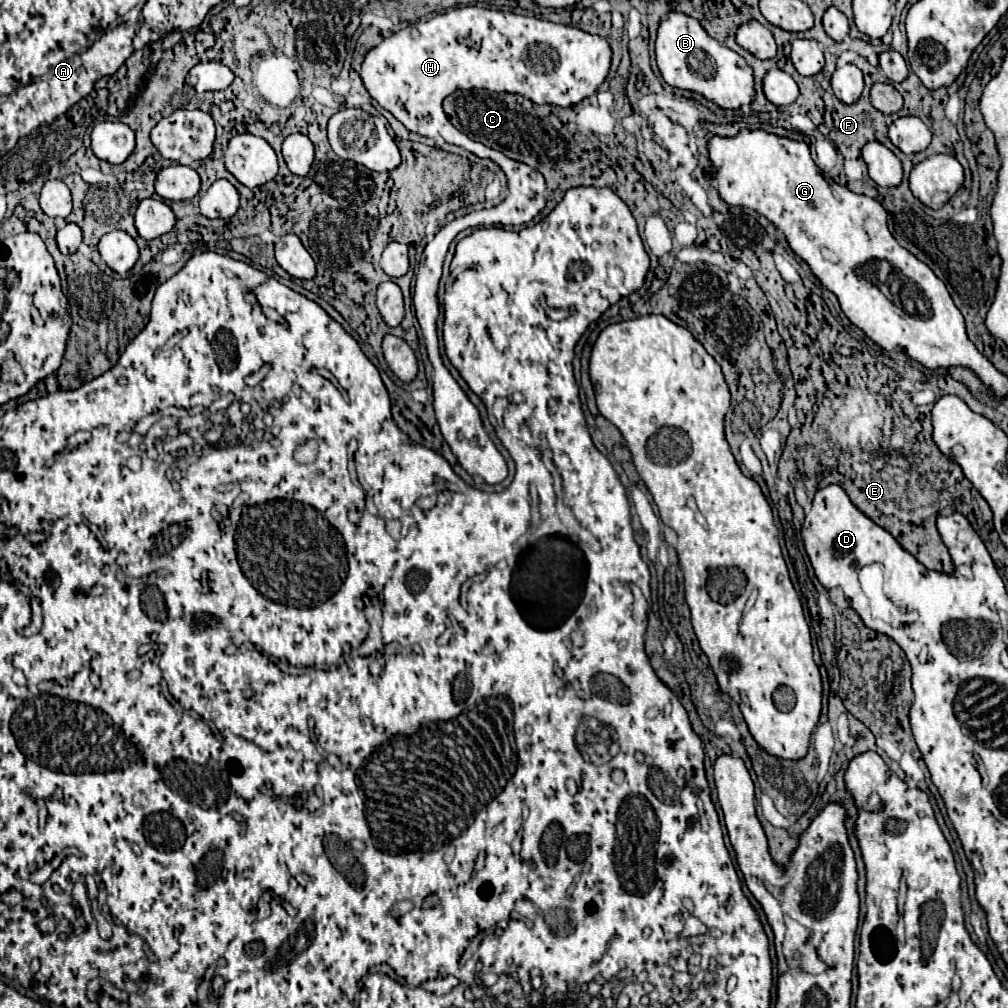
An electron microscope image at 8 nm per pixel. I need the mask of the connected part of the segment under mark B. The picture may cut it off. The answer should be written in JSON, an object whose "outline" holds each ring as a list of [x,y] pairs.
{"outline":[[[669,12],[659,22],[655,40],[655,60],[663,80],[669,86],[699,92],[721,108],[739,110],[743,104],[751,104],[755,96],[753,70],[749,68],[745,58],[733,52],[731,48],[719,44],[719,40],[705,32],[699,20],[683,12]]]}

